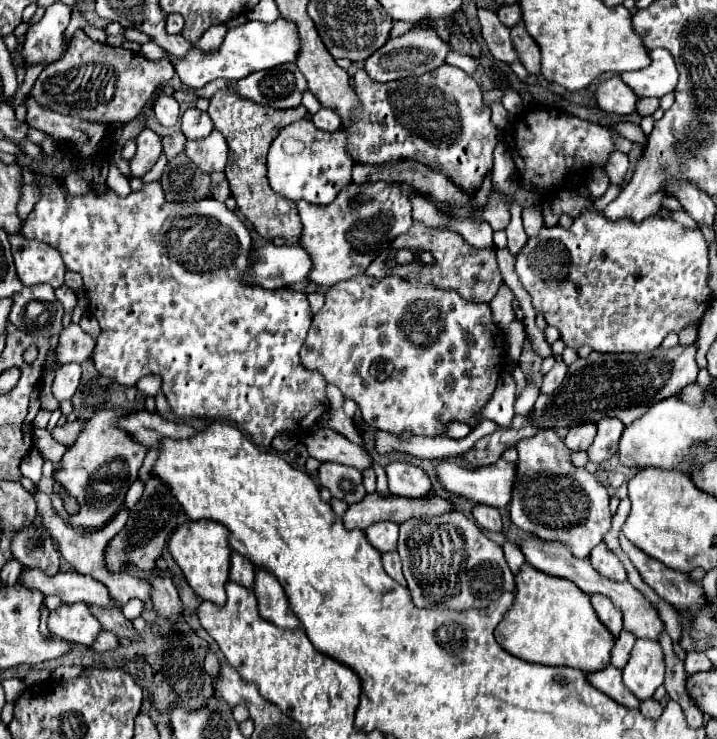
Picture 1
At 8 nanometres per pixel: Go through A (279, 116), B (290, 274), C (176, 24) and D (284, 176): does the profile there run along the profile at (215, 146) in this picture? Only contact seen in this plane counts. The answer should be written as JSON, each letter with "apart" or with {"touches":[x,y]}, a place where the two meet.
{"A":{"touches":[227,146]},"B":"apart","C":"apart","D":"apart"}

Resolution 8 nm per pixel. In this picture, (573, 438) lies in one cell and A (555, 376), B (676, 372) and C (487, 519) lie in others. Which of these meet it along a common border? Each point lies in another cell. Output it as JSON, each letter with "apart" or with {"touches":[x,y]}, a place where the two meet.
{"A":"apart","B":{"touches":[583,423]},"C":"apart"}

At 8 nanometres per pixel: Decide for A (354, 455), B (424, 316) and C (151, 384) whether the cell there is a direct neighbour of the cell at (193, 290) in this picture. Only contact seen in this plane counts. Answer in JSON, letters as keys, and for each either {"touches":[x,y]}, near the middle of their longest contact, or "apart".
{"A":{"touches":[309,432]},"B":{"touches":[301,361]},"C":{"touches":[152,374]}}

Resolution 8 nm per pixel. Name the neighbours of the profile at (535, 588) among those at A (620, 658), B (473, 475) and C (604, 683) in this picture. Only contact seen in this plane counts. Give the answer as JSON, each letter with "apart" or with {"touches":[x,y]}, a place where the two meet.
{"A":{"touches":[611,650]},"B":"apart","C":{"touches":[600,670]}}

